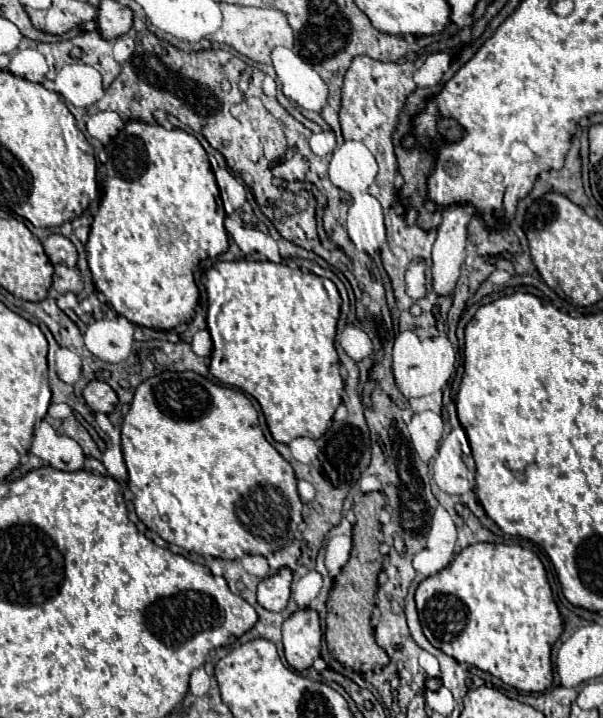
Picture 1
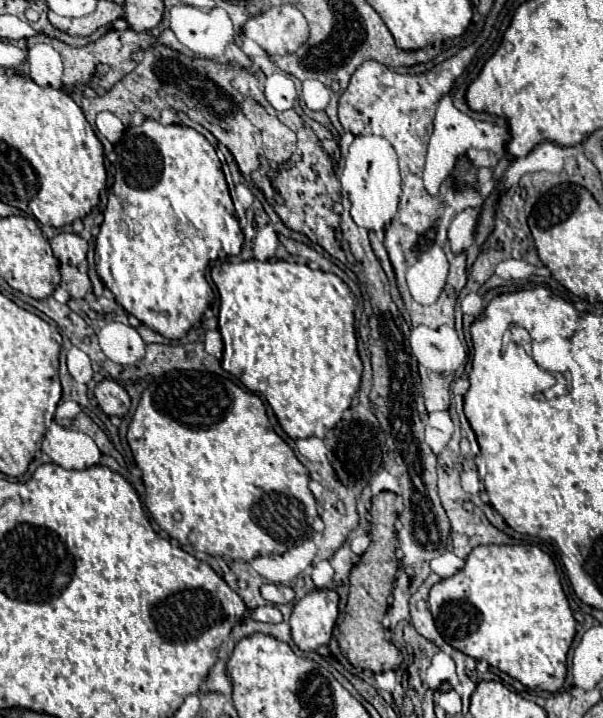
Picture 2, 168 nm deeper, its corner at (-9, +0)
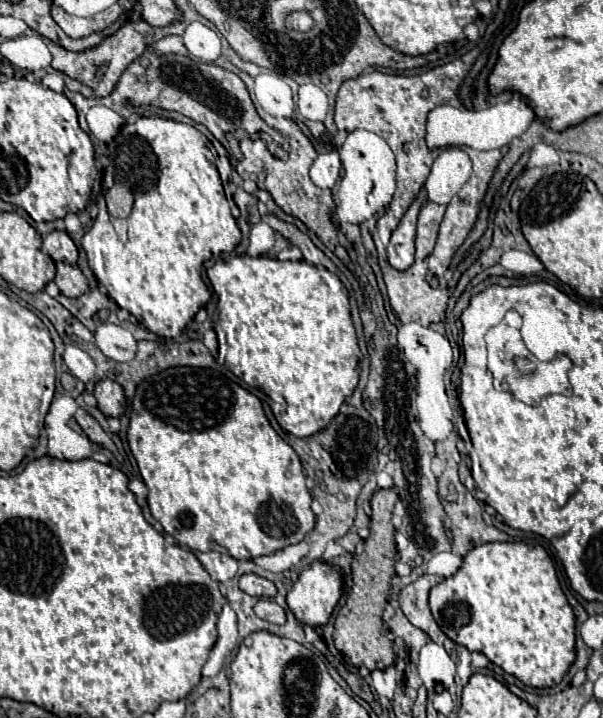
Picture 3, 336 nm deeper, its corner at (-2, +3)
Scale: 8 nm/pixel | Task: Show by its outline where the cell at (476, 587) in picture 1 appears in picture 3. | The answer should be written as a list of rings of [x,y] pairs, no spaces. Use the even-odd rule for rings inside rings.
[[[488,542],[464,556],[460,570],[430,590],[430,608],[442,632],[472,652],[482,652],[492,664],[514,674],[526,686],[550,688],[562,682],[576,660],[576,618],[568,604],[556,568],[540,544]]]

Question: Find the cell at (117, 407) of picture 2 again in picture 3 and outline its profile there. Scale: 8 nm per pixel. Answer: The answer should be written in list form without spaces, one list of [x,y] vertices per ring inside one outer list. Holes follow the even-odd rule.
[[[102,378],[100,382],[96,382],[94,396],[96,396],[98,408],[102,410],[104,416],[120,418],[124,414],[126,396],[124,396],[124,390],[122,390],[122,386],[118,382],[114,382],[110,378]]]

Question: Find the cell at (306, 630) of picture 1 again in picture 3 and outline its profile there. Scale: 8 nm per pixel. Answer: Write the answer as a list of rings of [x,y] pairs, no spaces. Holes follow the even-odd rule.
[[[314,560],[308,568],[304,568],[298,576],[298,580],[294,582],[292,590],[288,592],[288,606],[290,610],[294,612],[294,616],[302,622],[302,624],[310,624],[314,628],[322,628],[334,606],[338,604],[342,596],[342,574],[340,574],[340,568],[324,562],[324,560]]]

